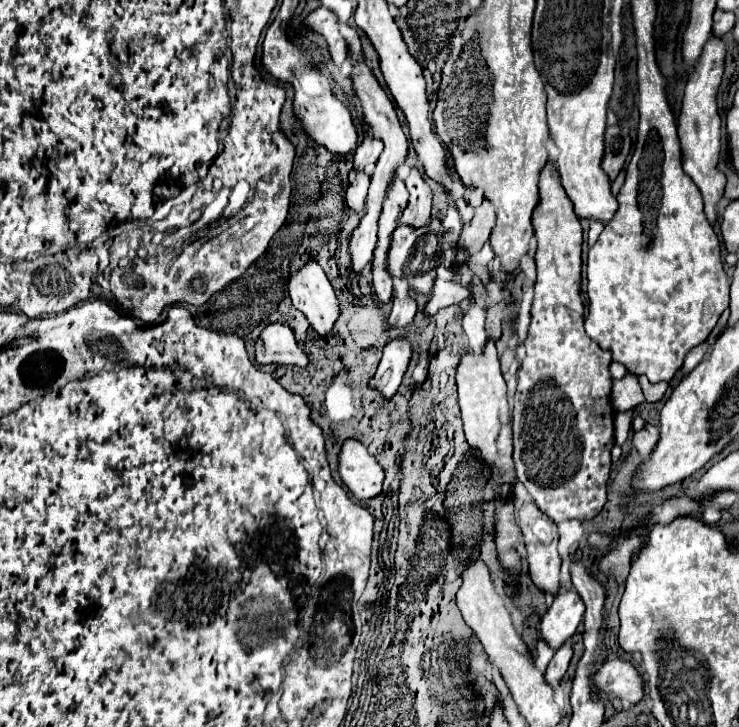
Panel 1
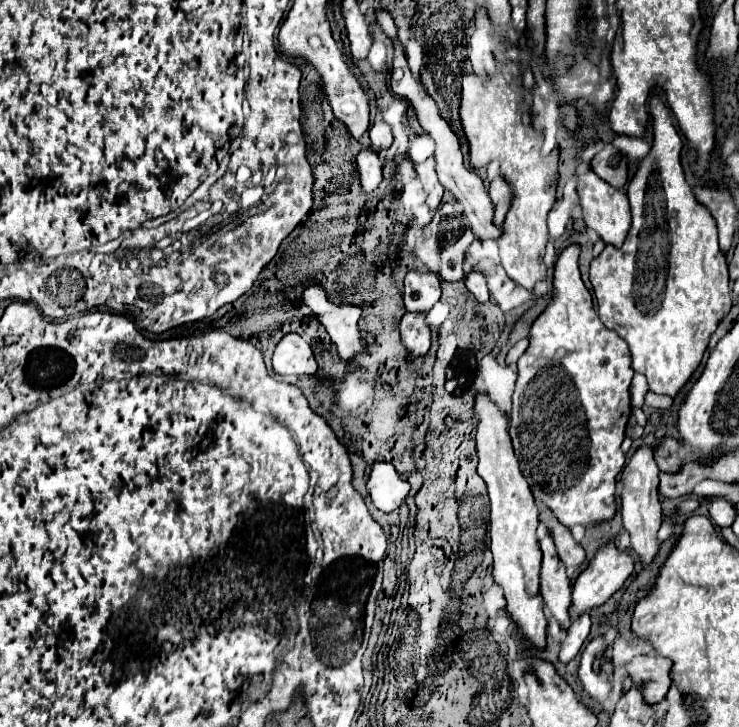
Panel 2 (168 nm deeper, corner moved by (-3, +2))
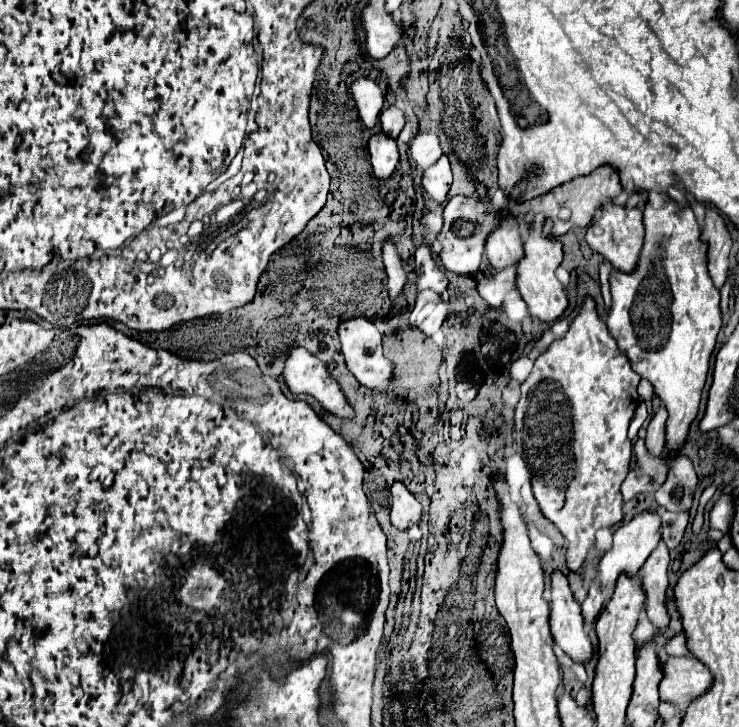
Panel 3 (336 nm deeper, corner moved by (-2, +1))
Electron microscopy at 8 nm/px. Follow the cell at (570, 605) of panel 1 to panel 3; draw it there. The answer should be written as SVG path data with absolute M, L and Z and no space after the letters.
M641 511L629 523L619 527L613 533L611 549L601 557L599 567L597 567L597 581L601 583L601 587L613 591L615 581L619 579L621 573L629 575L629 577L637 575L637 571L641 569L645 559L651 555L653 547L657 547L659 539L661 539L661 519L659 519L659 515L655 511Z

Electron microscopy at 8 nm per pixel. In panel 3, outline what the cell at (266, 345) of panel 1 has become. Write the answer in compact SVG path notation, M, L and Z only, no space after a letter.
M291 347L285 359L283 379L295 395L313 395L325 411L331 411L339 417L353 417L353 409L349 407L337 381L305 347Z

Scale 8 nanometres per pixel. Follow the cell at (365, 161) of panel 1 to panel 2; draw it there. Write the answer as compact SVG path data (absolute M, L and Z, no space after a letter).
M376 122L372 128L370 128L370 138L372 138L372 146L376 150L386 150L390 148L394 136L392 136L392 128L384 122Z

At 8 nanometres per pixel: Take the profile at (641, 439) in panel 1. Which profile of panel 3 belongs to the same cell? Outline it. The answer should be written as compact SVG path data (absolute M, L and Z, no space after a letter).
M679 453L671 467L665 485L655 493L655 501L667 511L689 511L697 487L697 473L683 453Z

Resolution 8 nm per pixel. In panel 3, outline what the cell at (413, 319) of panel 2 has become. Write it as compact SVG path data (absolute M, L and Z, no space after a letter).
M421 291L417 295L415 307L409 313L409 323L419 331L423 331L427 337L433 337L447 315L449 315L449 309L445 307L443 301L439 301L437 293Z

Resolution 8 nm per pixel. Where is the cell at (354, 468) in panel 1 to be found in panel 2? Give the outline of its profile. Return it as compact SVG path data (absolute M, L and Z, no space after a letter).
M376 462L368 480L368 492L378 510L390 514L398 510L410 492L410 484L400 478L396 468L386 462Z

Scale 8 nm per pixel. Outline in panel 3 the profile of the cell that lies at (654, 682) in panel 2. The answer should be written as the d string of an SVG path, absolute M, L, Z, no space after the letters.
M667 657L663 663L663 679L659 683L661 701L669 701L685 709L691 699L705 693L711 685L711 673L695 657Z

